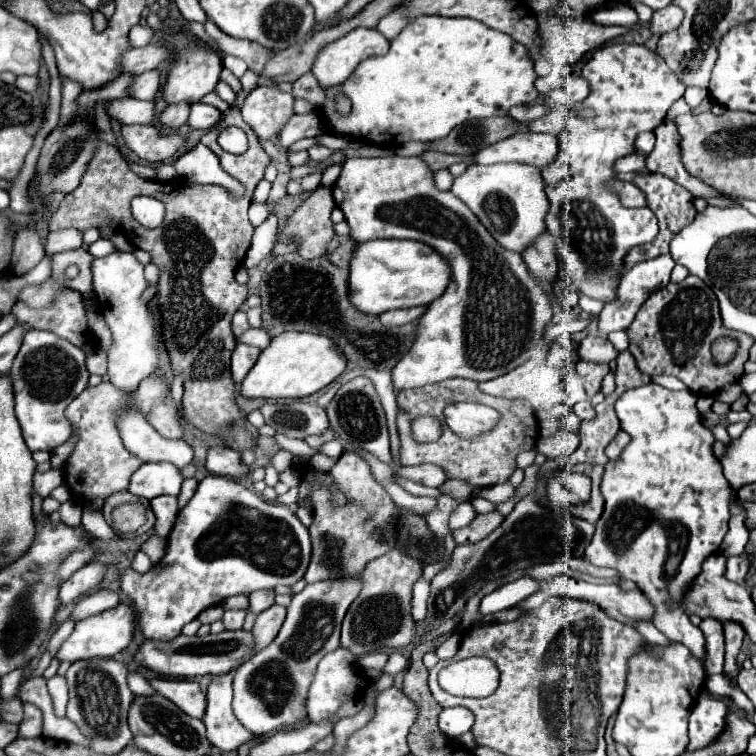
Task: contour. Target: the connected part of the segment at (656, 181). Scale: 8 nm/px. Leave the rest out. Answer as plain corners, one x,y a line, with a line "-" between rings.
647,174
647,176
635,176
633,180
631,180
641,192
645,192
645,198
647,198
647,206
655,212
655,216
658,218
658,226
659,232
657,234
657,238
653,240
653,242
649,242
649,244
643,244
643,246
635,246
635,248
631,248
629,250
629,254
623,258
623,272
621,272
621,276
625,274
625,272
629,272
635,264
639,264
639,262
643,262
643,260
649,260
649,258
655,258
657,254
665,254
665,252
669,252
669,242
671,242
671,238
673,238
673,234
677,234
677,230
681,230
683,226
687,226
689,222
693,222
693,218
695,218
695,208
693,208
693,194
689,192
689,190
685,190
683,186
679,186
677,182
673,182
673,180
669,180
669,178
665,178
665,176
661,176
661,174

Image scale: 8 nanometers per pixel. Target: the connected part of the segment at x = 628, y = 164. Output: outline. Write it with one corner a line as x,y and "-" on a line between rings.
629,154
629,156
619,158
613,164
615,172
633,172
633,170
639,170
639,168
645,168
645,156
643,154

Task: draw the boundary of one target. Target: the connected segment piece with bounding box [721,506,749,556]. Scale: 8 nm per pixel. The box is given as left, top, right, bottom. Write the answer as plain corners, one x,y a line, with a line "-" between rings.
733,506
733,518
729,520
729,534
725,536
725,546
721,546
721,554
739,556
745,552
749,540
749,530
741,526
741,508

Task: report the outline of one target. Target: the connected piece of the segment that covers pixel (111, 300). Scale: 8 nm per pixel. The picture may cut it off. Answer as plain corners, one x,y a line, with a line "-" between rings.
119,252
91,262
93,272
93,290
101,302
101,310
107,326
113,334
113,344
107,352
109,356
109,382
119,388
123,394
133,396
139,382
147,378
157,368
157,328
155,320
149,314
147,306
141,302
141,294
147,288
143,266
131,252

